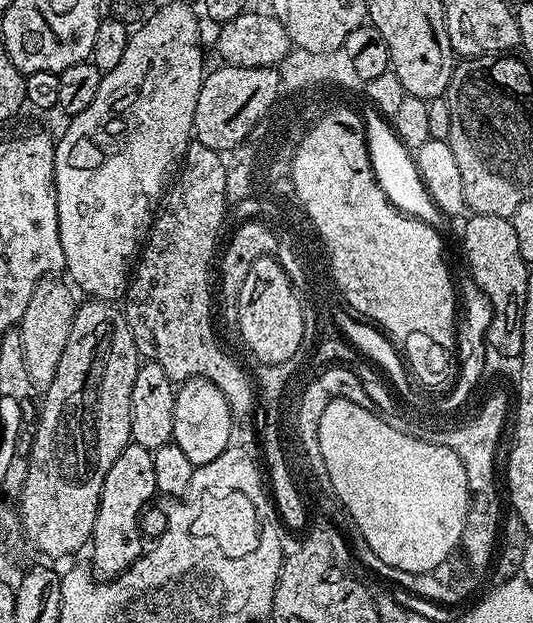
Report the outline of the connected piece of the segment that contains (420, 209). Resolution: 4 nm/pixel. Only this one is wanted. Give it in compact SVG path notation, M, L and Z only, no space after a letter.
M369 109L369 112L364 112L363 118L365 120L365 143L368 145L369 160L380 188L387 194L392 204L405 215L440 228L445 217L435 206L433 199L422 184L418 175L416 160L410 148L405 147L399 141L398 135L393 131L392 124L379 111Z

